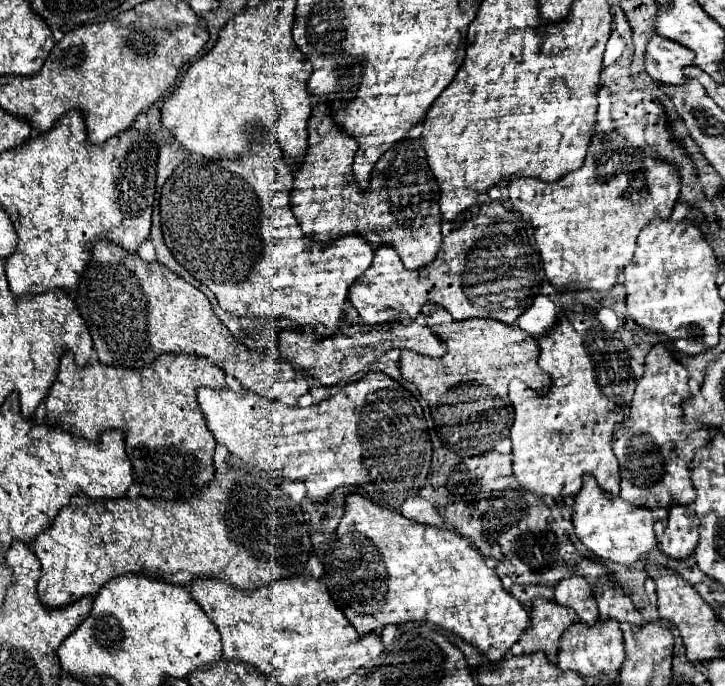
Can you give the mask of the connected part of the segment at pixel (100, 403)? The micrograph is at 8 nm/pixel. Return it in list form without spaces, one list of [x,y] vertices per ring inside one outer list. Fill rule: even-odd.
[[[66,353],[60,359],[56,381],[46,397],[46,423],[50,427],[60,427],[76,437],[96,441],[108,429],[120,429],[126,435],[126,453],[134,467],[134,481],[140,485],[140,495],[146,499],[190,499],[200,493],[206,485],[214,481],[214,447],[216,441],[206,427],[204,413],[198,405],[196,391],[200,387],[224,389],[224,371],[202,357],[184,357],[184,355],[164,355],[156,359],[156,365],[148,369],[112,369],[104,365],[86,365],[78,367],[72,353]]]

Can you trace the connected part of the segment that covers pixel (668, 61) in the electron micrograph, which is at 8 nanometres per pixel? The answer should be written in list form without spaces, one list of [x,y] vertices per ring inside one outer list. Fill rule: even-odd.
[[[650,33],[644,53],[644,71],[658,83],[680,85],[686,81],[682,67],[692,65],[692,57],[694,53],[688,47]]]

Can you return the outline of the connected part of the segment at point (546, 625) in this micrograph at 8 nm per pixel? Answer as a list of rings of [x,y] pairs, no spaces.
[[[538,597],[532,601],[530,619],[532,627],[518,639],[518,643],[522,645],[524,653],[542,651],[550,663],[556,663],[560,637],[570,625],[576,623],[576,613],[572,613],[572,609],[560,607],[552,599]]]

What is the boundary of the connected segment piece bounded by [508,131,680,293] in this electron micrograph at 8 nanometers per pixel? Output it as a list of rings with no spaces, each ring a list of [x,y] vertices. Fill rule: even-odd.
[[[614,131],[610,135],[594,135],[584,165],[566,177],[554,183],[530,177],[512,177],[508,189],[512,205],[524,217],[530,217],[550,285],[554,289],[604,293],[616,285],[618,275],[632,259],[638,233],[654,219],[666,219],[672,215],[680,193],[680,179],[674,165],[652,155],[642,155],[642,151],[632,151],[632,145],[620,135],[620,131]]]

